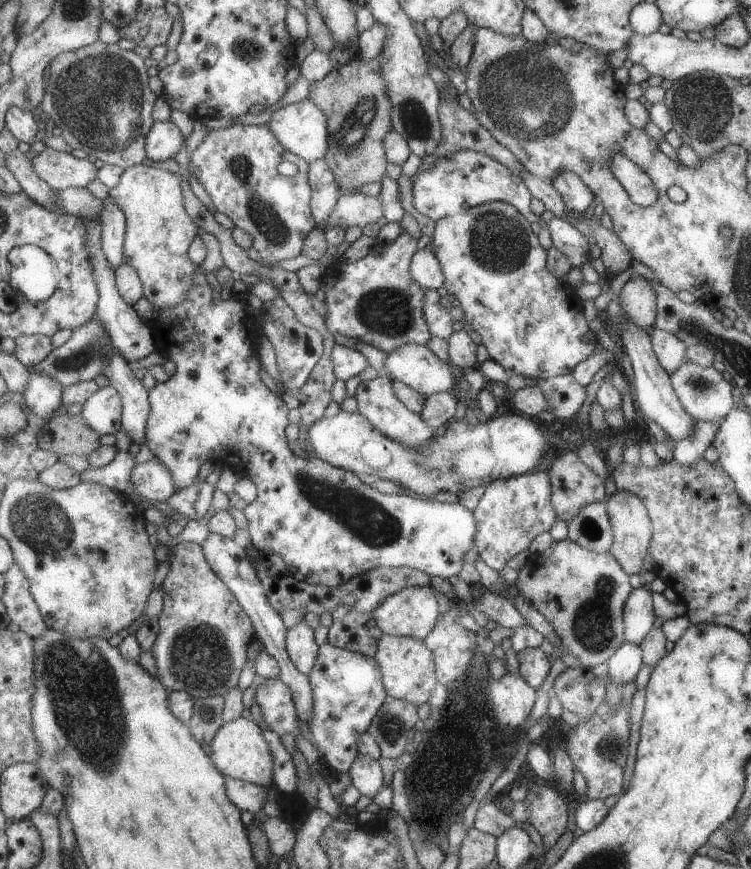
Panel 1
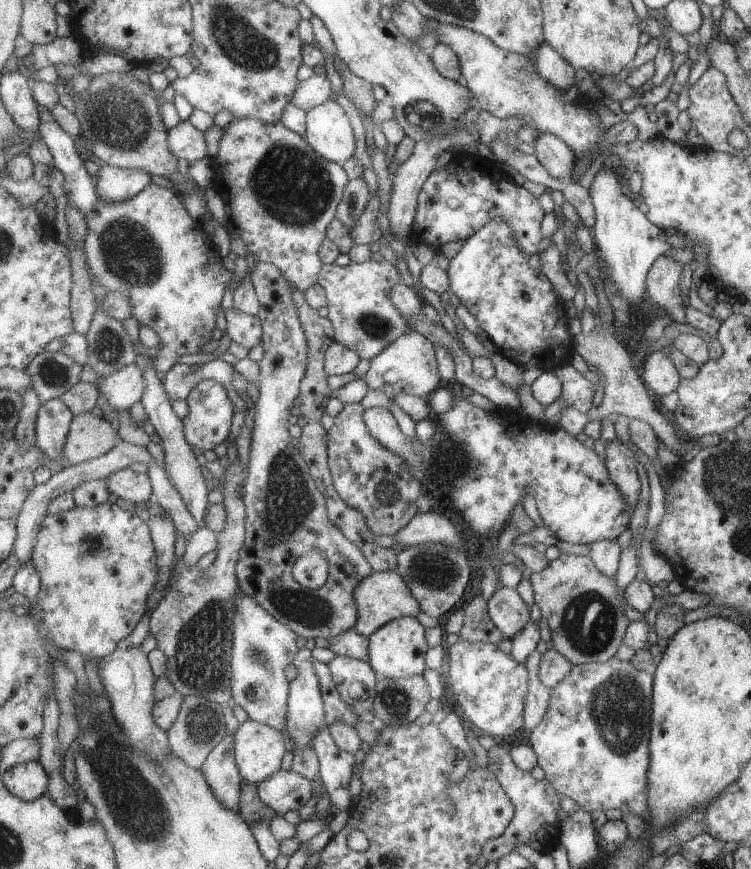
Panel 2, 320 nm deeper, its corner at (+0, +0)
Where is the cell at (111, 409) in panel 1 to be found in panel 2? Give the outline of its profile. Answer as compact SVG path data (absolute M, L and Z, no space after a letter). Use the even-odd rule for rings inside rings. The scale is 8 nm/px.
M139 363L121 367L105 378L100 390L115 410L129 409L144 397L148 382Z

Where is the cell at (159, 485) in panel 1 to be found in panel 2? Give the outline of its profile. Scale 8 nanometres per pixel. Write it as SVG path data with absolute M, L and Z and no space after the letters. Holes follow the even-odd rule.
M126 468L107 478L111 493L133 503L153 500L152 478L148 474L137 474Z

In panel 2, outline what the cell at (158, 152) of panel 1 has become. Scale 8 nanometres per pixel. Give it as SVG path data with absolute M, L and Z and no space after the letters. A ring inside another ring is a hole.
M190 120L179 123L168 132L172 153L186 161L196 161L208 156L206 134L195 128Z

